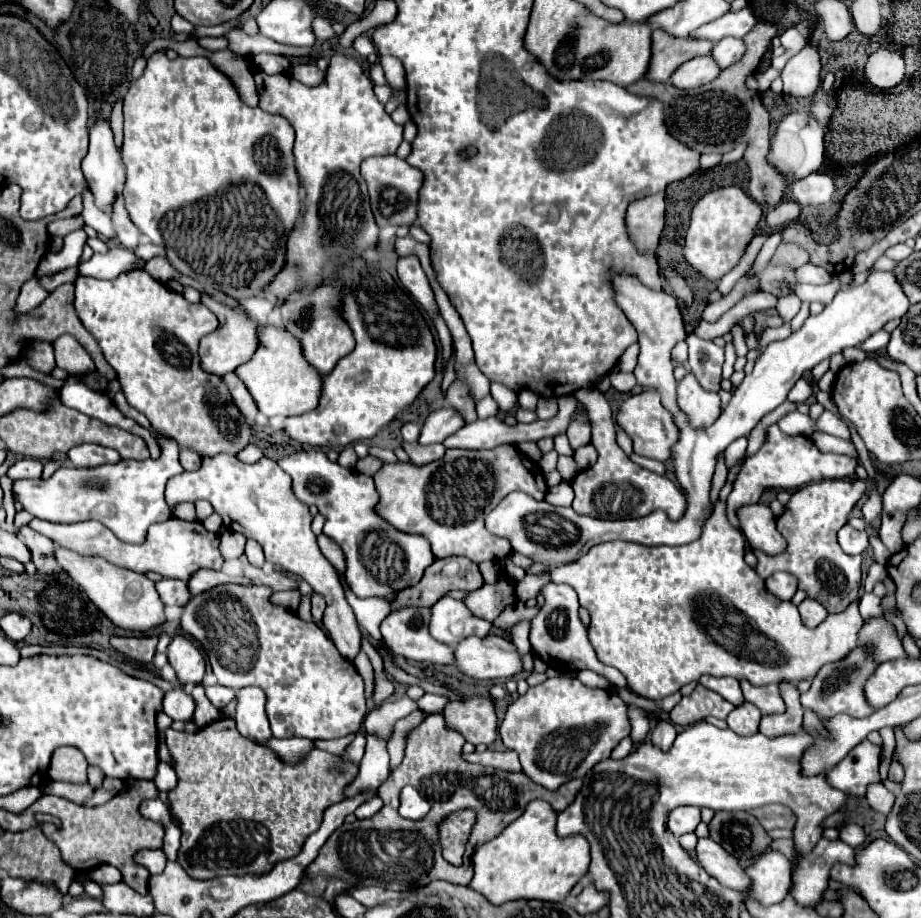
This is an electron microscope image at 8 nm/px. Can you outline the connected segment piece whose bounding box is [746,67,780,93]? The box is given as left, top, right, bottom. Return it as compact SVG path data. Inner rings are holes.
M770 67L765 72L756 71L747 79L746 85L751 90L754 90L758 93L763 93L770 89L771 83L779 76L780 71Z

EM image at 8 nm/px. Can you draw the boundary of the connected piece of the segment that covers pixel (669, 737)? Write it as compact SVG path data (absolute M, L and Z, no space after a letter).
M659 720L659 722L655 724L655 728L649 732L649 740L651 740L653 744L657 744L661 750L667 750L667 748L673 744L675 736L677 736L677 732L675 732L673 724L669 724L669 722L665 722L665 720Z

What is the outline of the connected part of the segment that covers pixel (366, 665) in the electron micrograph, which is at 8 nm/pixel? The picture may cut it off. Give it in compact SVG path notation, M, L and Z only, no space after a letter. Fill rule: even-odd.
M359 652L353 660L353 664L357 667L357 671L363 677L365 683L365 698L372 696L374 687L374 672L370 660L365 652Z

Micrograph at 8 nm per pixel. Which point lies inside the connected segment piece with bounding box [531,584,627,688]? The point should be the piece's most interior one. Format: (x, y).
(559, 638)

